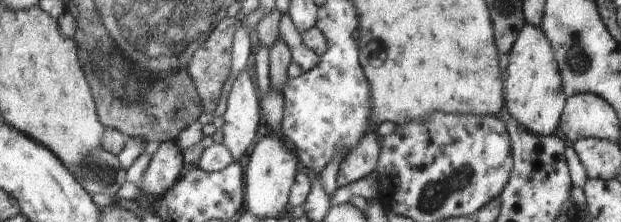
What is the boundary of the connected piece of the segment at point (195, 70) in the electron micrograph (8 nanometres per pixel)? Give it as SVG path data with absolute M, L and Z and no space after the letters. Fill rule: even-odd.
M225 17L225 21L221 21L220 27L209 37L207 45L201 46L187 64L189 75L196 85L196 91L200 95L202 106L206 114L211 114L217 107L219 97L221 97L221 89L227 81L232 69L232 53L231 47L233 39L235 39L235 31L241 25L241 21L237 17Z

